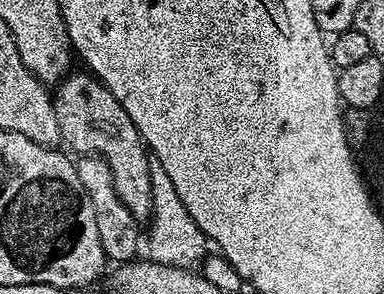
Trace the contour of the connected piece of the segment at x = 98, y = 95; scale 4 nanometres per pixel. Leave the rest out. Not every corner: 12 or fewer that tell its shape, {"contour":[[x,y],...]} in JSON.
{"contour":[[92,72],[56,85],[61,128],[113,156],[113,185],[137,221],[152,196],[145,139]]}

